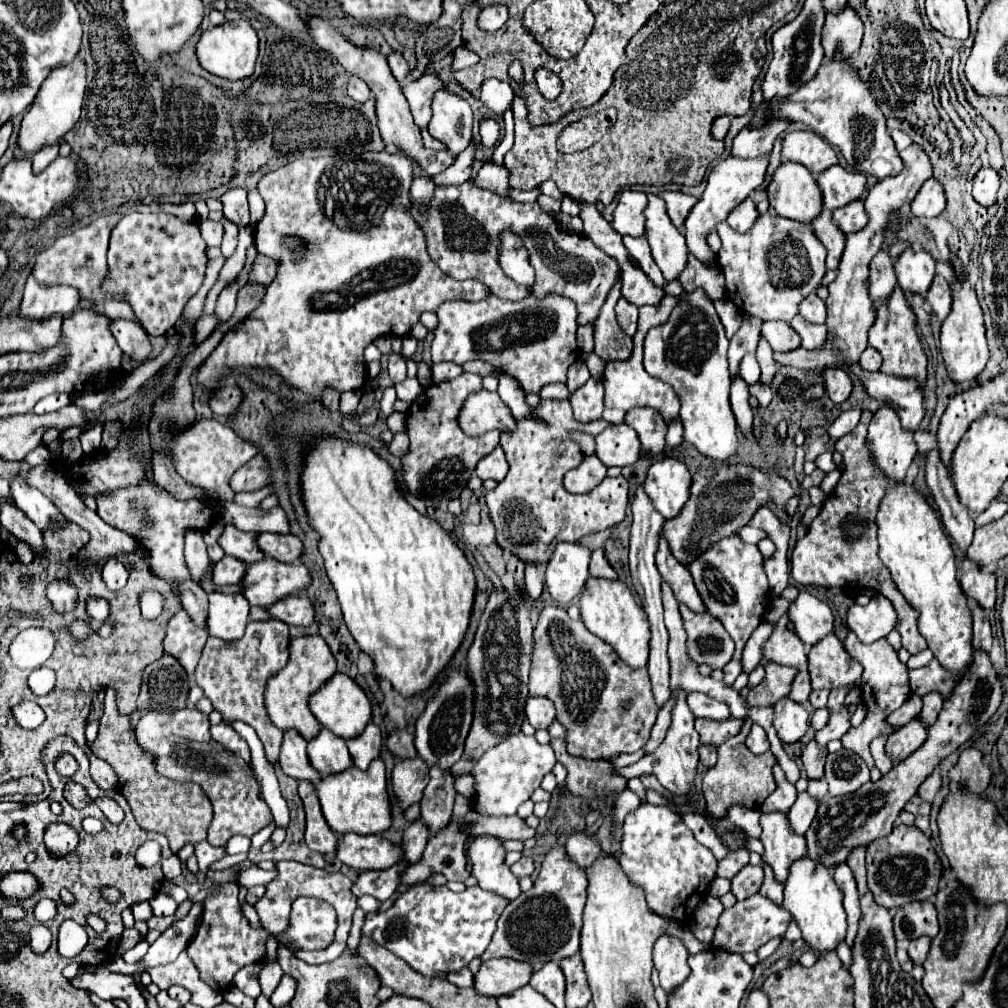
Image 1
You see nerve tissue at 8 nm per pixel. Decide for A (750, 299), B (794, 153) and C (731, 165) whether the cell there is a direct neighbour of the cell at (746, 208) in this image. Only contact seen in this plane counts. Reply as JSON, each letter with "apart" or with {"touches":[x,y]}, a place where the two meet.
{"A":{"touches":[740,232]},"B":"apart","C":{"touches":[735,206]}}

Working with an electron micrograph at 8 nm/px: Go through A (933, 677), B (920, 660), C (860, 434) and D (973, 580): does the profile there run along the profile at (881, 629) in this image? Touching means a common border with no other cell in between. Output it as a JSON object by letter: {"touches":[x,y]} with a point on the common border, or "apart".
{"A":"apart","B":"apart","C":{"touches":[892,605]},"D":"apart"}

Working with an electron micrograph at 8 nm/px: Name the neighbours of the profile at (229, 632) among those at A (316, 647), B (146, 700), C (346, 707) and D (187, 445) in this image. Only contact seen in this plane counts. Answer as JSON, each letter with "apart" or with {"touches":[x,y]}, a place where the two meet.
{"A":"apart","B":"apart","C":"apart","D":"apart"}

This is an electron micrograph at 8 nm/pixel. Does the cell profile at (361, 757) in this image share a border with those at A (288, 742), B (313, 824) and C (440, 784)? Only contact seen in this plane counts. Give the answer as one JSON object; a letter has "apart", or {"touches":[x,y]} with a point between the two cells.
{"A":"apart","B":"apart","C":"apart"}

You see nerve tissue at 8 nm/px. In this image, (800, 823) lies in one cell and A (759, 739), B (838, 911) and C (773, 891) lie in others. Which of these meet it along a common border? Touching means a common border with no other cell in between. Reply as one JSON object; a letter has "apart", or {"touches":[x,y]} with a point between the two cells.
{"A":"apart","B":"apart","C":"apart"}

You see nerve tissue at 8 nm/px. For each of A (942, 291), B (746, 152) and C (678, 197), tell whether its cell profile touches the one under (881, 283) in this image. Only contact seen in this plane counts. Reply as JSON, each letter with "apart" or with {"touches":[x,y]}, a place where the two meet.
{"A":"apart","B":"apart","C":"apart"}

